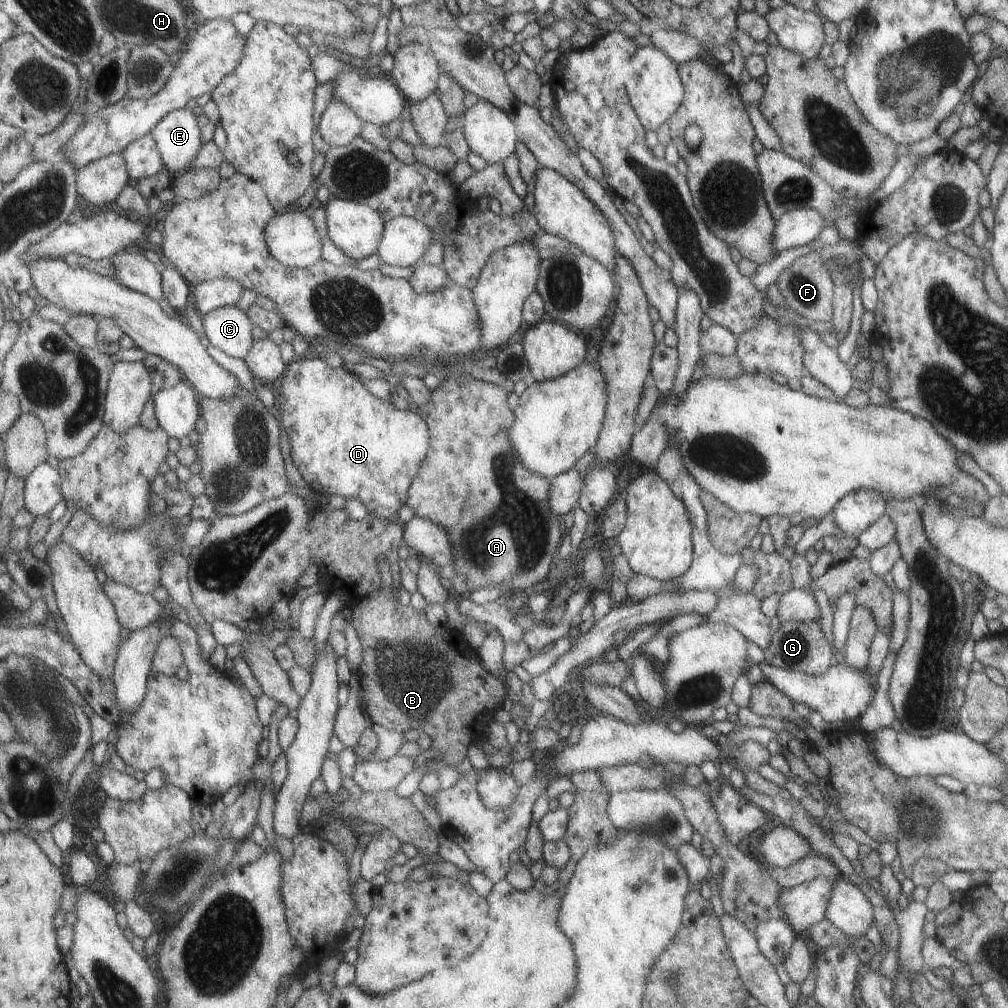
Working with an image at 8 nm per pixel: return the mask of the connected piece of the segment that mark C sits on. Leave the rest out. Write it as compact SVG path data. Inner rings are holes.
M223 306L206 314L203 327L209 344L243 361L256 341L253 338L254 324L249 315L236 306Z

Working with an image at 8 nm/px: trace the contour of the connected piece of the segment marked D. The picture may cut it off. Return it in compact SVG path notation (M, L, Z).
M321 357L294 359L277 385L280 390L280 422L288 435L291 457L313 493L316 496L324 492L348 499L353 497L366 504L371 515L399 520L412 482L428 456L431 431L425 419L410 407L399 410L389 399L377 398L363 385L363 376L344 367L333 367Z

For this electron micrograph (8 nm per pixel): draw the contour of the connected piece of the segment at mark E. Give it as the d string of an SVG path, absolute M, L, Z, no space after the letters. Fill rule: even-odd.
M189 108L169 113L151 133L166 168L176 174L193 167L193 160L204 145L197 115Z

